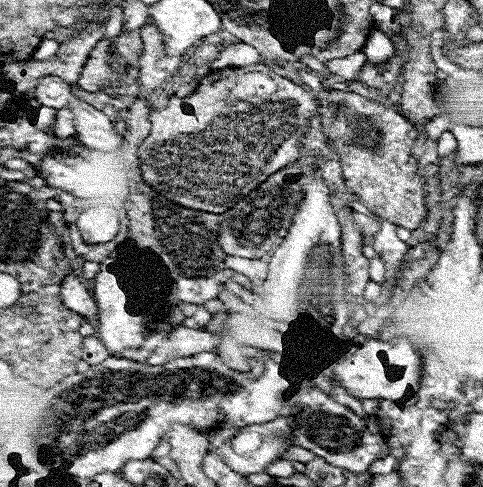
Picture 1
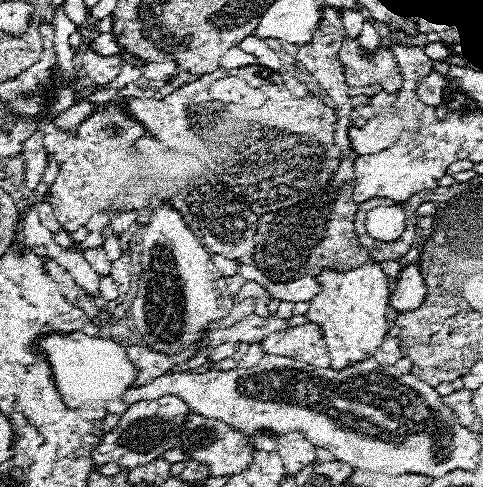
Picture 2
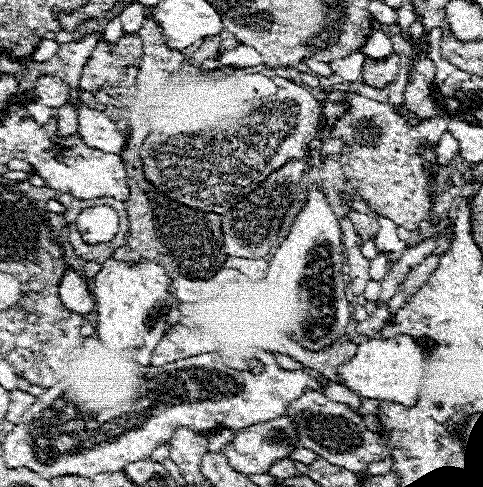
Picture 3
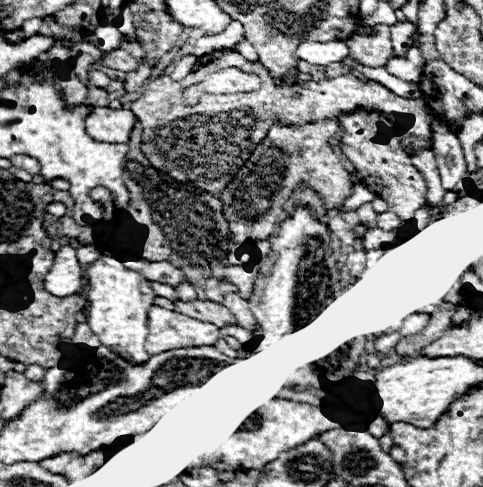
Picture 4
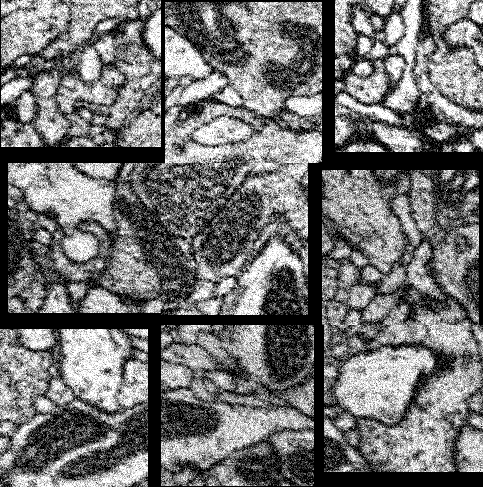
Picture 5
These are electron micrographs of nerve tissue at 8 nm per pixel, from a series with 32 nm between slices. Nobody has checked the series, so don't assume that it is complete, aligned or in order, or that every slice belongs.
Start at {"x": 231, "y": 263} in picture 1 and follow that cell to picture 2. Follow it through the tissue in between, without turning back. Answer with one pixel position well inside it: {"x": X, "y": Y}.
{"x": 227, "y": 268}

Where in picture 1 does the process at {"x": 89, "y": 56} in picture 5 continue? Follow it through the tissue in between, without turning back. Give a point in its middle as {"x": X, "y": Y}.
{"x": 116, "y": 18}

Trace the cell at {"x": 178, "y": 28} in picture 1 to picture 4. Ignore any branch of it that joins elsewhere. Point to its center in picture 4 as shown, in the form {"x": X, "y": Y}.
{"x": 189, "y": 5}

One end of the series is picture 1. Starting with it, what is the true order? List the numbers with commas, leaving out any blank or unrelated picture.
1, 3, 2, 5, 4

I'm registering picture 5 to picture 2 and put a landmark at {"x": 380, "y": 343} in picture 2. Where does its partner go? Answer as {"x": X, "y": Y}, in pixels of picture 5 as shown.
{"x": 67, "y": 383}

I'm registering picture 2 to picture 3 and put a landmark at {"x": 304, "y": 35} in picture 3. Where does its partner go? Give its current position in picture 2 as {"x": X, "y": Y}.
{"x": 178, "y": 35}

